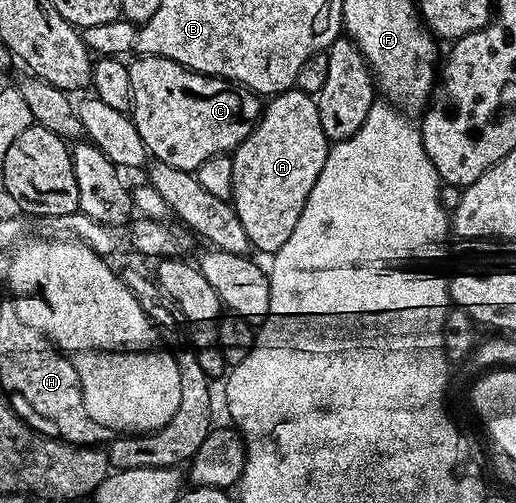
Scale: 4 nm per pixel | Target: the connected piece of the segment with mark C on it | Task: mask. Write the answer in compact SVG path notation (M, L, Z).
M167 58L135 59L129 63L132 119L147 151L157 161L196 172L204 160L233 152L254 131L264 109L254 91L224 78L198 74Z

